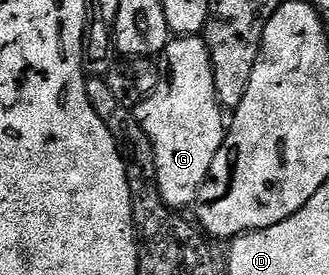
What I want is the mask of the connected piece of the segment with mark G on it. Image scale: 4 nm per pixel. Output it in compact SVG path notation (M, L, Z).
M183 35L170 38L163 52L163 74L148 99L135 108L137 123L145 130L157 162L155 178L163 201L174 209L192 208L209 177L209 170L225 139L227 119L217 101L215 77L204 38Z

